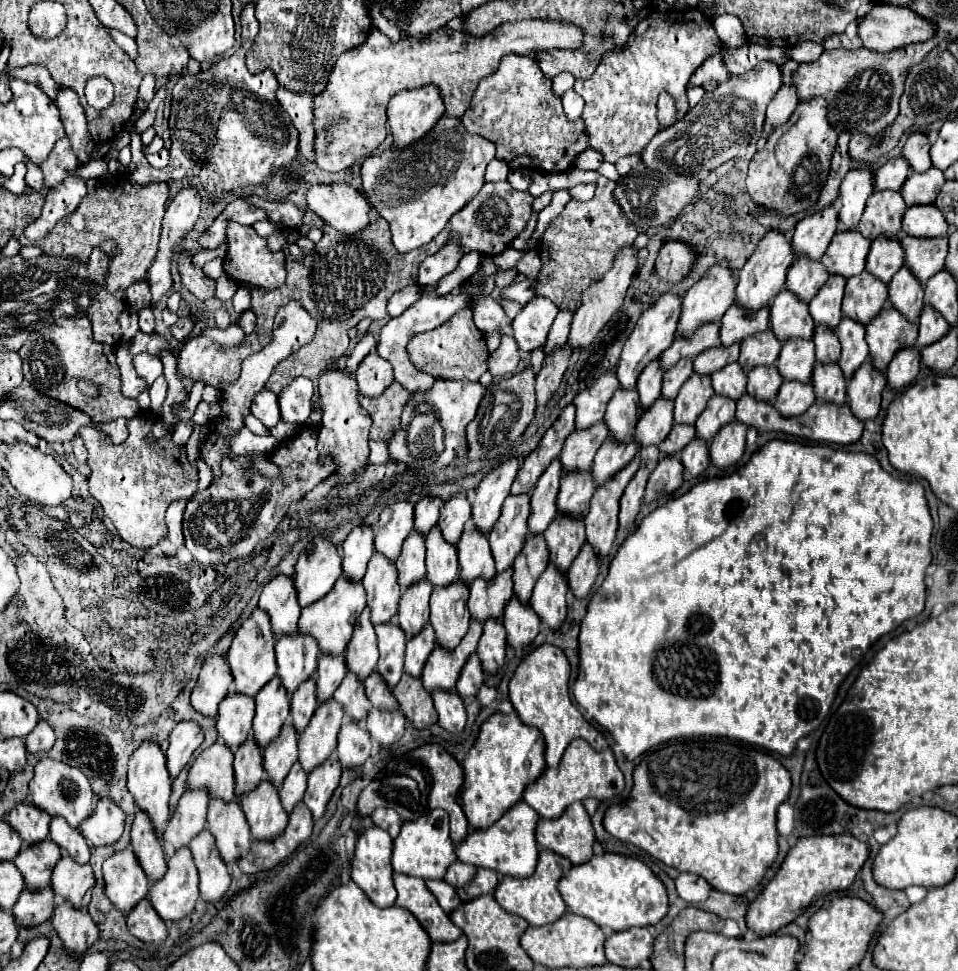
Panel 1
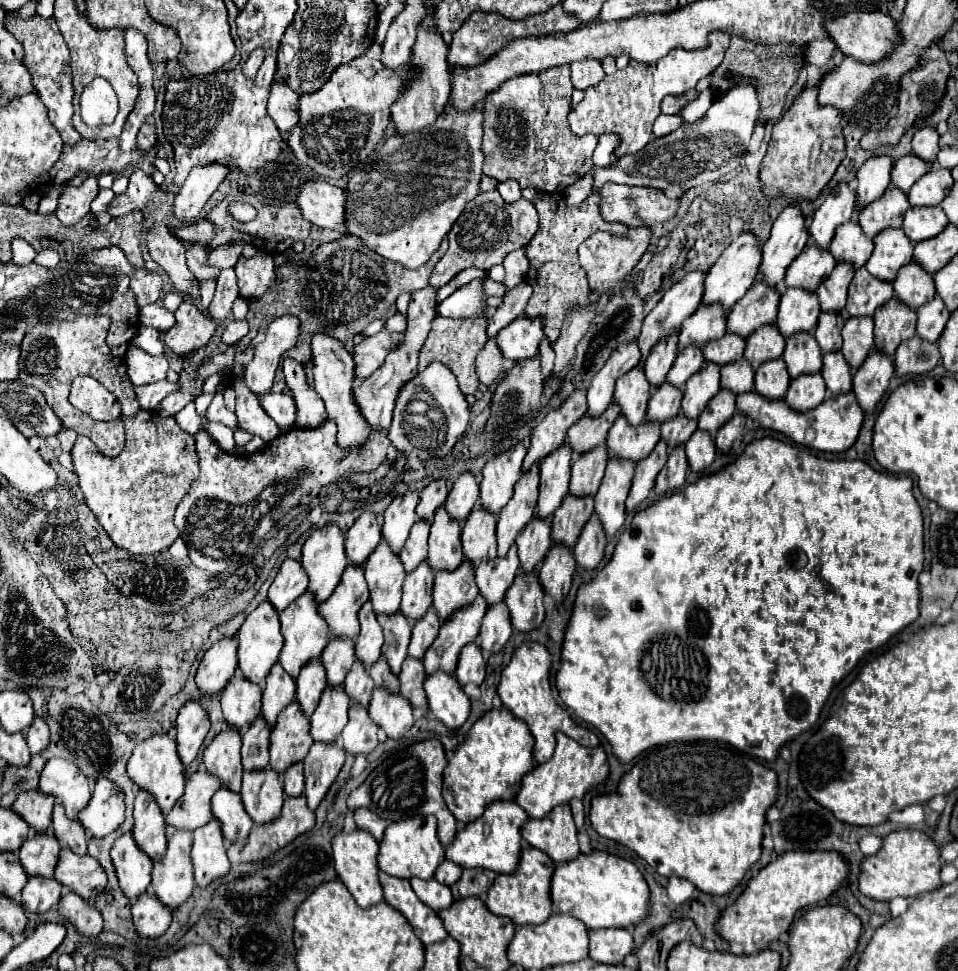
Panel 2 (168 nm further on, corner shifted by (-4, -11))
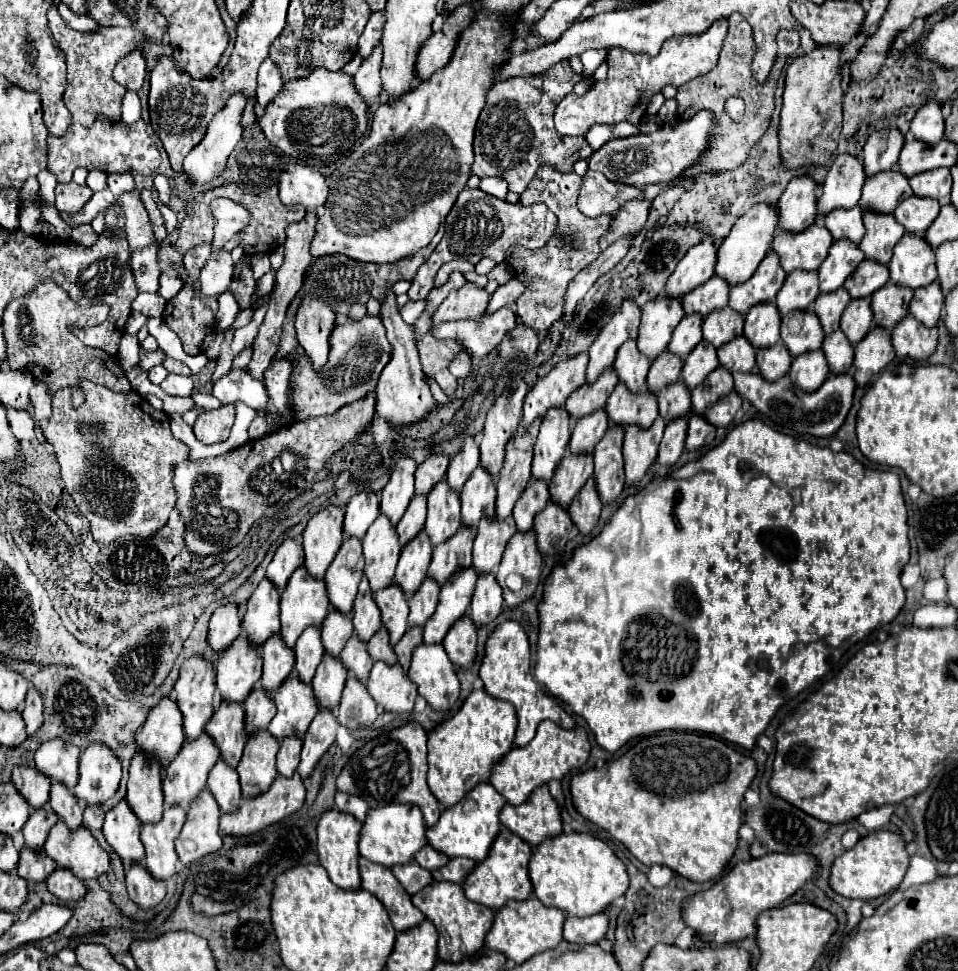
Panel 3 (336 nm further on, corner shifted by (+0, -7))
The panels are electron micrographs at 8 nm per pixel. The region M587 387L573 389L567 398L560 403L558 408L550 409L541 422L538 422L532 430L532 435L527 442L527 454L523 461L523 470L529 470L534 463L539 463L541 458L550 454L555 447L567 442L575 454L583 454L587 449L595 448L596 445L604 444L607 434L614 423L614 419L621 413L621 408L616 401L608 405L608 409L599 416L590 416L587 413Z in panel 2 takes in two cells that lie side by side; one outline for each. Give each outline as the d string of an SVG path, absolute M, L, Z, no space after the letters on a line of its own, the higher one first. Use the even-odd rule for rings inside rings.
M587 387L573 389L558 408L550 409L532 430L531 438L527 442L523 470L529 470L555 447L567 442L567 430L578 422L579 418L584 417L587 410Z
M612 401L608 409L599 416L590 416L586 413L570 426L567 430L567 444L572 447L574 455L583 454L587 449L604 444L618 413L621 413L621 408L616 401Z

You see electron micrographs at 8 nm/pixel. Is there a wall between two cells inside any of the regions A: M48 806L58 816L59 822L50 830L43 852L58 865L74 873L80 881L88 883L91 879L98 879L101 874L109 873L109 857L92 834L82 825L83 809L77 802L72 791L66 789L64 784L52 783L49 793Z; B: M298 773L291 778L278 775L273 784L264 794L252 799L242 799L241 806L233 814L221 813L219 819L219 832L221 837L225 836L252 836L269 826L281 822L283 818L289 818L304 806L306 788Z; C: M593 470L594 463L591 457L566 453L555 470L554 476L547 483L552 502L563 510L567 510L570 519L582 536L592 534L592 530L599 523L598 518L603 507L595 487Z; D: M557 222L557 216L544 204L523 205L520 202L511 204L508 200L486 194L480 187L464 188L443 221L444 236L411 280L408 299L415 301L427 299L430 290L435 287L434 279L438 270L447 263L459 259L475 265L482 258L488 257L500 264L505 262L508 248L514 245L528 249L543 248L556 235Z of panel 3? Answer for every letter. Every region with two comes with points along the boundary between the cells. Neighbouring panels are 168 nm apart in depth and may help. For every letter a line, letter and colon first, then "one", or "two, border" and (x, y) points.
A: two, border (59, 821), (62, 821), (72, 830), (82, 827)
B: one
C: two, border (592, 477), (571, 500), (567, 511)
D: one

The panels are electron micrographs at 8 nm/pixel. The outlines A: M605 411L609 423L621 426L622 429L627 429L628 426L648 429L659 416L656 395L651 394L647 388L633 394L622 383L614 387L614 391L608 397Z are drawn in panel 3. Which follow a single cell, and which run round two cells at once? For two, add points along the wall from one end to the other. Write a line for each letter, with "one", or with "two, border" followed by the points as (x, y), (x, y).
A: one

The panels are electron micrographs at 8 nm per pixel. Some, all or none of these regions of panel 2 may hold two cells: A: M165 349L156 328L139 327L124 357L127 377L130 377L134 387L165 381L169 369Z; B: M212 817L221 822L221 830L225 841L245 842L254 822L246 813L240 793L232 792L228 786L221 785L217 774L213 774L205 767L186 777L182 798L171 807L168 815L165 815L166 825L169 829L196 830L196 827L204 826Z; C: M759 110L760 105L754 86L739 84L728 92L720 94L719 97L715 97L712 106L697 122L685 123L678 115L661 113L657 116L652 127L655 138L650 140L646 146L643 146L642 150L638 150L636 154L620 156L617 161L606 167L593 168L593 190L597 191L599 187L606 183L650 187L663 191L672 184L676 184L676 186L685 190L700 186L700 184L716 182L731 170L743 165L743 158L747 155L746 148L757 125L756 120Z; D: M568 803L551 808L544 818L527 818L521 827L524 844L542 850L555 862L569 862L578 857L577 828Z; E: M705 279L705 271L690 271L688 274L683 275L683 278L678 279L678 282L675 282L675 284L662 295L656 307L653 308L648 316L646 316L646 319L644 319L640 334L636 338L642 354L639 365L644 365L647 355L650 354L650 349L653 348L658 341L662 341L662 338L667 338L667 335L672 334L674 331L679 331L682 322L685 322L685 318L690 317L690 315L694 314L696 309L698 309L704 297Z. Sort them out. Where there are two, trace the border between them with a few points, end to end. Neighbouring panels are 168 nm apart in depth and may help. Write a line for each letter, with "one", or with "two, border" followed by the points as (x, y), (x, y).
A: two, border (131, 345), (133, 344), (144, 349), (150, 354), (163, 355)
B: two, border (220, 784), (219, 788), (210, 798), (210, 810), (213, 816)
C: two, border (685, 123), (682, 123), (665, 135), (655, 137)
D: one
E: one

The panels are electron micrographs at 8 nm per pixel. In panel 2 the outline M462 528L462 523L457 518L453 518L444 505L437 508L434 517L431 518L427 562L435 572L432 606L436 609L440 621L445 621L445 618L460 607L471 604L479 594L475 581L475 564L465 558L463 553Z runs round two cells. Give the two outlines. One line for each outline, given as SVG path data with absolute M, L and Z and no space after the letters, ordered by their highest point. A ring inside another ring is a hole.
M443 505L431 518L427 562L431 570L454 570L465 556L462 549L462 523L453 518Z
M464 558L454 570L436 571L433 583L433 608L440 621L445 621L453 611L471 604L479 594L475 581L475 564Z

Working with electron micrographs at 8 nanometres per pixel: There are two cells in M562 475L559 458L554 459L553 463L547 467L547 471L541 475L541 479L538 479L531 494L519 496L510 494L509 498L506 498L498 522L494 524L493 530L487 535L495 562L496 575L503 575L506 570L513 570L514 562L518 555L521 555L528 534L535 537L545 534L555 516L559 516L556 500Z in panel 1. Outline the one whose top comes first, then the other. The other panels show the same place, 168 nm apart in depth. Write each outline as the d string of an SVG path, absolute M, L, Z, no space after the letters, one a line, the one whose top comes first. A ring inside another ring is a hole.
M559 458L554 459L532 490L530 513L527 521L527 529L530 535L536 537L545 534L555 516L559 516L556 500L562 475L562 465Z
M510 494L502 506L500 518L487 535L495 562L496 575L513 570L514 562L521 555L529 534L527 521L530 513L531 494Z

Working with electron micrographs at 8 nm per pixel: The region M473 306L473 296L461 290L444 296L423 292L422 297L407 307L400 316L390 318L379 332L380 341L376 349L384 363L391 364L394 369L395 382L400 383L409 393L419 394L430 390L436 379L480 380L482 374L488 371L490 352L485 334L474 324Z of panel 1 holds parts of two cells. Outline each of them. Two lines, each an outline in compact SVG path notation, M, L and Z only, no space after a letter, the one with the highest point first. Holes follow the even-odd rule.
M461 290L444 296L438 296L431 292L423 292L422 297L416 303L407 307L400 316L390 318L388 323L379 332L380 341L376 349L384 360L384 363L391 364L394 369L395 382L400 383L411 394L419 394L430 390L436 381L435 377L431 377L427 373L414 368L406 353L406 344L417 333L433 331L436 327L441 327L446 322L450 322L450 319L453 319L454 315L457 315L459 311L473 310L473 306L473 296Z
M473 310L459 311L445 325L433 331L417 333L406 344L406 353L416 370L445 381L480 380L482 374L488 371L490 357L485 334L474 324Z

